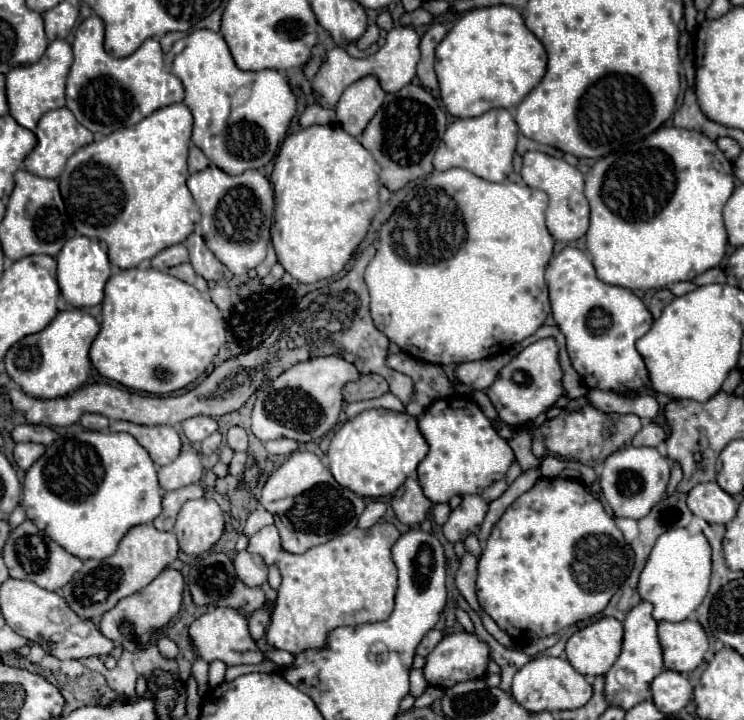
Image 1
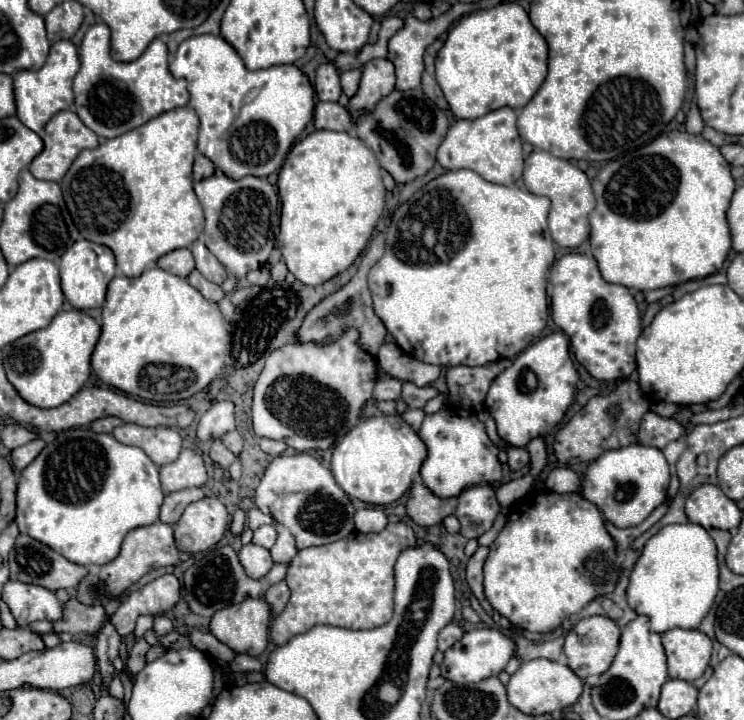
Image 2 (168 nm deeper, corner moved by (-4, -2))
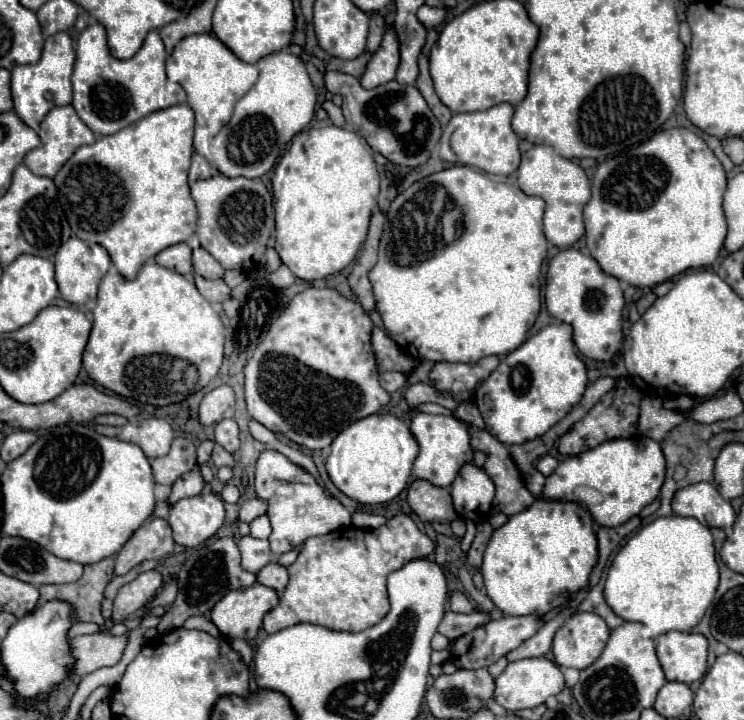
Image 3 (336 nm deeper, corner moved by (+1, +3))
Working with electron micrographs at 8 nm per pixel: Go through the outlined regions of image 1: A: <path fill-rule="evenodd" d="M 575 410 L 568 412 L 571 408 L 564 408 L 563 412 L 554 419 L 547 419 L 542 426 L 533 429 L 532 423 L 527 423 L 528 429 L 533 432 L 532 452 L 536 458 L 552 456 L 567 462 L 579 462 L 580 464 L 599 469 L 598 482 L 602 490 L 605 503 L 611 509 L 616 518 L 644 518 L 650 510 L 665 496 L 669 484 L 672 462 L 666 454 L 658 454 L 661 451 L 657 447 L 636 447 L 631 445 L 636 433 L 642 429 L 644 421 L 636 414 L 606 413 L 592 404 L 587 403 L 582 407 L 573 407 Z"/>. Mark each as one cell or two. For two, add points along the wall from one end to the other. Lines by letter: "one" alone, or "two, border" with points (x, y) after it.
A: two, border (630, 445), (612, 451), (603, 460), (599, 468)

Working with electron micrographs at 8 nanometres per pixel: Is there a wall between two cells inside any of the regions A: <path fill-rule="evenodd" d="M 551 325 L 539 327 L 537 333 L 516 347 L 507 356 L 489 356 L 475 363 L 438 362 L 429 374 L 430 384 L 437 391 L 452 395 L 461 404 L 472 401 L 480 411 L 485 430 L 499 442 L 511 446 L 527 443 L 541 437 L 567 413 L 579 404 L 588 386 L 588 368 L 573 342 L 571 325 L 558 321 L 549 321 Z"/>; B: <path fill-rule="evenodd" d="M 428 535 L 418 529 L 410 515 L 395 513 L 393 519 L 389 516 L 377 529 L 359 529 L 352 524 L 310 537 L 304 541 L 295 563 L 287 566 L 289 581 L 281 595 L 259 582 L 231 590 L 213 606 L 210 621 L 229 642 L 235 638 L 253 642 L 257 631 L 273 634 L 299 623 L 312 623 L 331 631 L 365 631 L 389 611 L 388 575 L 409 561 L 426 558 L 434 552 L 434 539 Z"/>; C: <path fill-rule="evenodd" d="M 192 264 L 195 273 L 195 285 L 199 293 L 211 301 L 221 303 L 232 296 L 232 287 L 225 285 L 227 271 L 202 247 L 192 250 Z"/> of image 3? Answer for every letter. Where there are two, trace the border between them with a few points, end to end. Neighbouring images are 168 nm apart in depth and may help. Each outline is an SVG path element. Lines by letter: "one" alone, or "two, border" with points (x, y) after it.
A: two, border (501, 357), (497, 365), (474, 389), (472, 399)
B: two, border (281, 595), (278, 602), (262, 617), (261, 630)
C: two, border (197, 275), (212, 279), (224, 278)

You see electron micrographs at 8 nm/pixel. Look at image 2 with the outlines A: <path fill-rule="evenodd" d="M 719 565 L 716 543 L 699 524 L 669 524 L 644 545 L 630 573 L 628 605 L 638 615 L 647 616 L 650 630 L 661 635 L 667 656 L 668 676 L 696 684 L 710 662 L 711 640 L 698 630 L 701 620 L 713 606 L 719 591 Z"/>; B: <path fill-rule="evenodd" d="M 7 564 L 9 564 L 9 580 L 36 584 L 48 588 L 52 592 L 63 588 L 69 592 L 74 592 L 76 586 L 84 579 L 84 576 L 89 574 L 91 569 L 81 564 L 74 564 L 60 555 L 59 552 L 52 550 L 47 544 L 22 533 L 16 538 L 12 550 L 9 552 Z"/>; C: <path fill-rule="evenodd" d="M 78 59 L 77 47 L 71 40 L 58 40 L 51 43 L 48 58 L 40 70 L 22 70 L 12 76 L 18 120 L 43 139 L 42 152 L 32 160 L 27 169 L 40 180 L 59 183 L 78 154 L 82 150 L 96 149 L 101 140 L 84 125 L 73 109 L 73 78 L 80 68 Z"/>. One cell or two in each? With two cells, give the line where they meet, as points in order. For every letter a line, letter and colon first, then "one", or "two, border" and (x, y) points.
A: two, border (697, 628), (672, 627), (660, 634)
B: one
C: two, border (72, 109), (61, 109), (58, 111), (43, 126), (42, 135)

